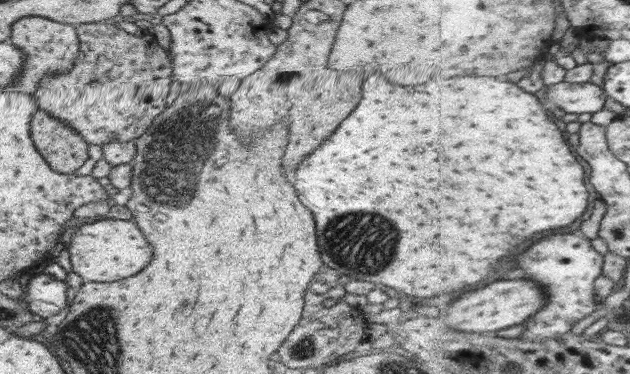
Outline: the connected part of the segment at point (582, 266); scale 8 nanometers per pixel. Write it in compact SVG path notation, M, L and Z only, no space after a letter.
M580 232L544 238L536 242L528 252L524 252L516 260L516 264L518 268L528 272L528 278L540 280L540 284L544 284L544 290L550 294L550 304L542 308L544 312L540 310L538 316L530 316L530 320L523 323L524 331L519 336L522 339L542 342L544 339L564 335L574 328L576 322L580 322L599 307L594 301L594 282L598 276L602 276L604 255L596 252L590 240Z

